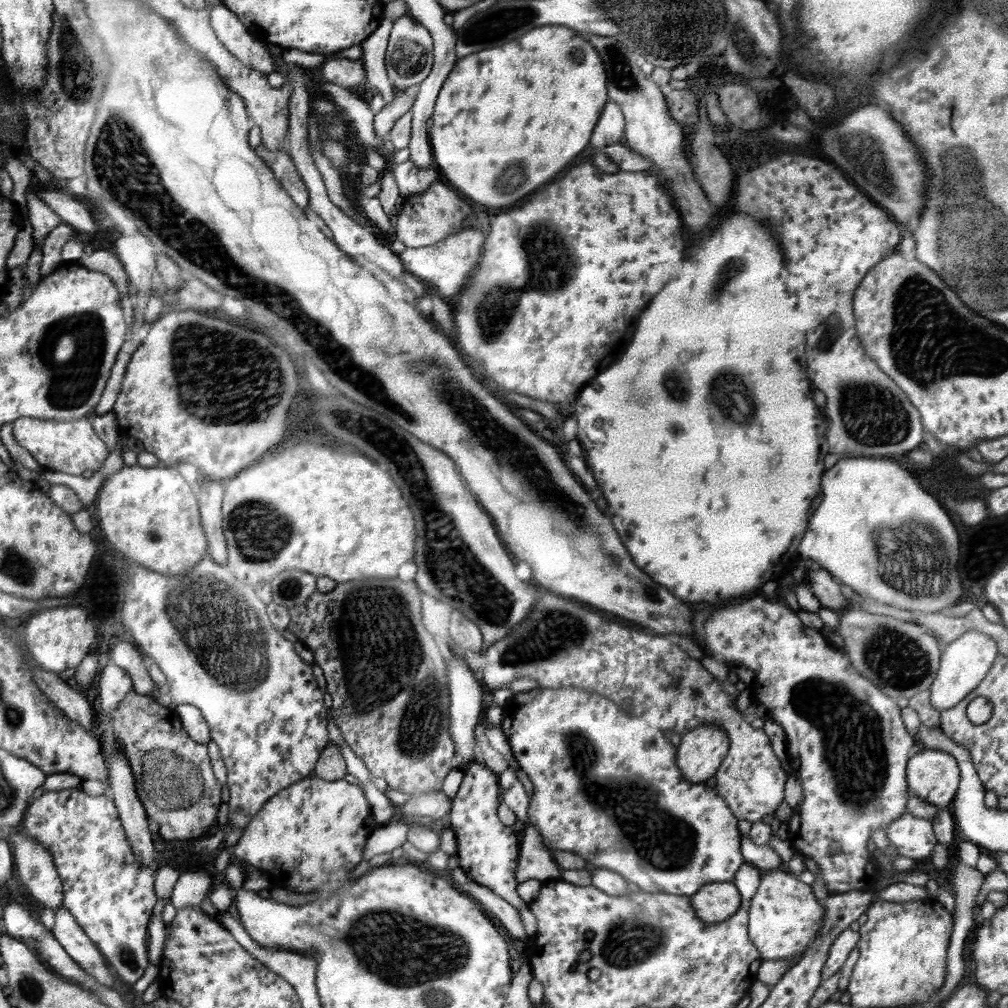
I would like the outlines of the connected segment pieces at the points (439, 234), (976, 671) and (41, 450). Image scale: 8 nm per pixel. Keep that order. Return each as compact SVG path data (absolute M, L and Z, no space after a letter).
M432 183L420 195L405 197L402 211L396 222L397 239L406 247L422 247L434 244L435 241L444 240L450 234L462 230L464 218L472 214L472 208L458 198L458 194L446 183Z
M969 630L961 634L954 642L948 643L945 653L941 654L936 678L929 688L930 704L940 712L956 706L982 682L998 655L996 641L976 630Z
M18 417L12 423L16 442L47 470L80 476L97 471L110 454L106 443L92 430L88 417L68 422Z

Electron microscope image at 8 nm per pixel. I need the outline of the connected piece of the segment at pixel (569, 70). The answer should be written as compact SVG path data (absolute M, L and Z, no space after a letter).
M560 25L538 26L529 30L528 34L520 36L520 38L516 38L504 46L482 50L476 54L469 54L466 58L459 58L442 84L431 116L432 126L429 130L429 139L432 147L433 164L439 173L446 178L448 184L452 184L456 190L460 190L470 200L474 200L482 206L494 206L494 208L510 206L524 196L526 197L526 194L530 194L532 190L540 188L542 184L552 182L580 152L584 152L584 148L588 146L590 134L598 122L598 116L603 111L606 101L610 100L607 95L607 80L607 70L604 68L603 60L596 52L593 44L590 44L590 41L582 40L582 37L575 30Z

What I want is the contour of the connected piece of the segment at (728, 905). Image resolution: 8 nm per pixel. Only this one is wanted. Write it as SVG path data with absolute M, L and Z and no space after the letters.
M711 882L691 895L696 917L708 924L722 922L740 909L741 896L733 882Z

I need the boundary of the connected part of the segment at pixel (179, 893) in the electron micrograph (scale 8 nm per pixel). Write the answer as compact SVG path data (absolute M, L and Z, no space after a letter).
M186 872L180 874L169 902L178 910L184 907L201 907L202 900L211 893L212 873L204 872Z

